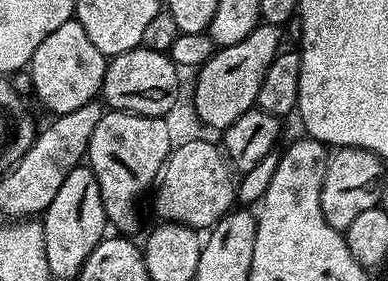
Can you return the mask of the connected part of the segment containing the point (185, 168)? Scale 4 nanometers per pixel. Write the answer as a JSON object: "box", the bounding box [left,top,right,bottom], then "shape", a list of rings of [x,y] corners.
{"box":[153,140,236,230],"shape":[[[186,140],[171,151],[153,193],[154,212],[159,221],[209,230],[235,207],[236,180],[230,177],[231,165],[219,145],[214,144],[206,140]]]}

